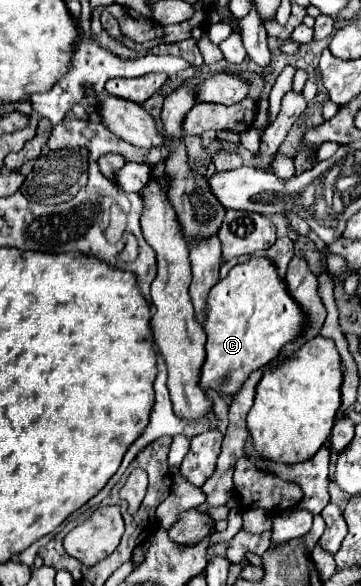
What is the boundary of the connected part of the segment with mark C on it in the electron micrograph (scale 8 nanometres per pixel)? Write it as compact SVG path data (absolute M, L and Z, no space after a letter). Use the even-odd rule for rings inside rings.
M251 258L233 266L209 292L209 312L203 324L207 332L207 358L201 370L201 386L235 394L251 372L273 362L287 344L303 336L307 326L305 310L291 296L271 258Z

